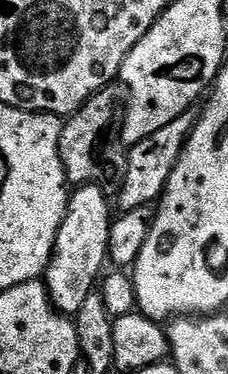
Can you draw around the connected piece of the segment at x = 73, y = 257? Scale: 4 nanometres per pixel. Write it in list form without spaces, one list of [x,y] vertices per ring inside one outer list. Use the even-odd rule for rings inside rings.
[[[88,184],[70,191],[65,220],[61,220],[61,228],[57,232],[55,247],[51,253],[51,263],[45,271],[47,294],[60,314],[74,316],[81,312],[85,300],[96,293],[97,283],[104,273],[103,265],[108,265],[107,249],[113,221],[113,202],[112,199],[111,202],[107,199],[103,189],[102,185]]]

